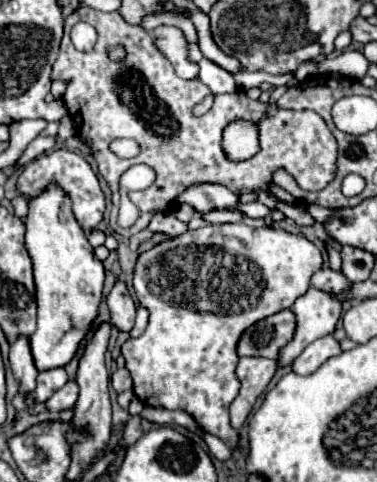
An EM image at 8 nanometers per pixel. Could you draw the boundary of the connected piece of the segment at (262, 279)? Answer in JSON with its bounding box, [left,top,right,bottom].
[122,222,322,448]

